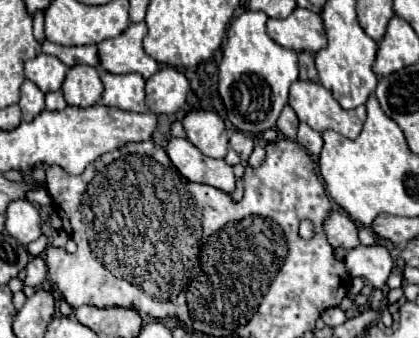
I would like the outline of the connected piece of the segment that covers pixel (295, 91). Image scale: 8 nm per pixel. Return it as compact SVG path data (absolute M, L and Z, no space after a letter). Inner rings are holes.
M297 80L289 92L289 106L297 112L299 120L313 130L335 130L349 140L355 140L367 118L365 106L357 110L343 110L327 88L317 82Z

